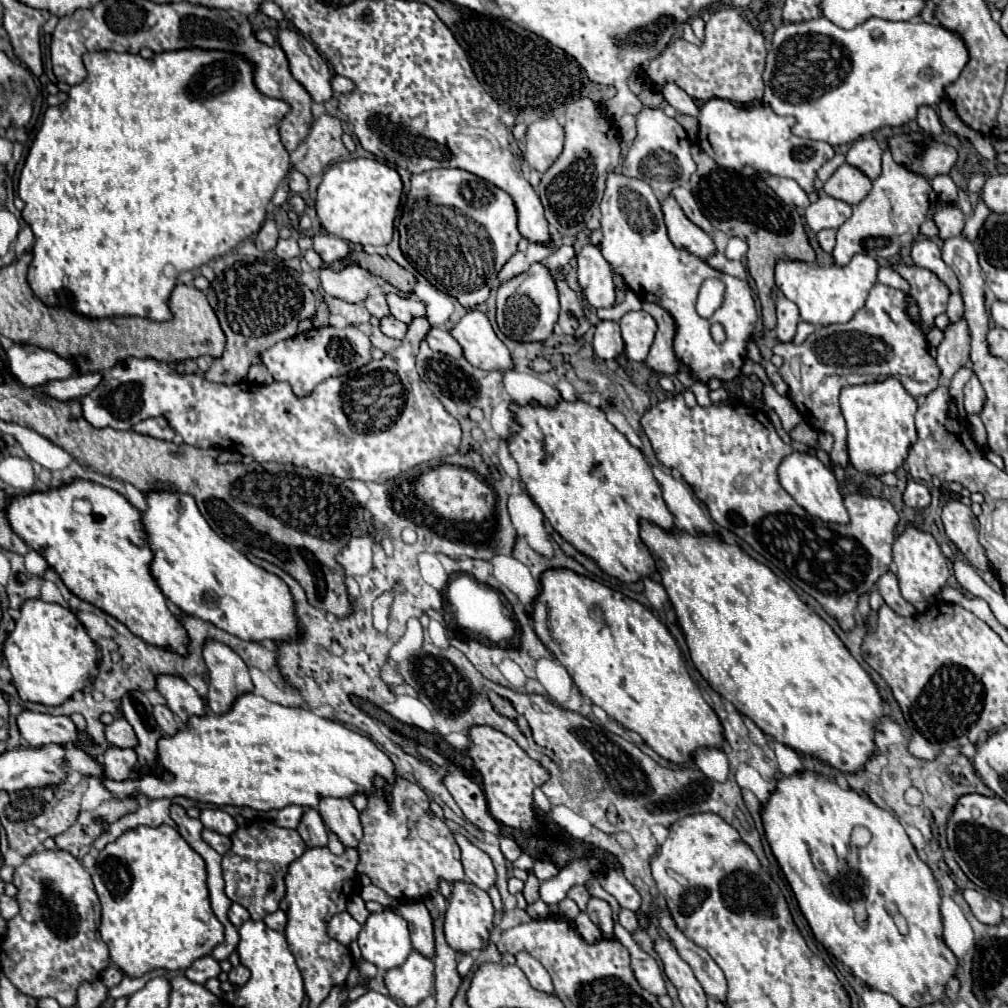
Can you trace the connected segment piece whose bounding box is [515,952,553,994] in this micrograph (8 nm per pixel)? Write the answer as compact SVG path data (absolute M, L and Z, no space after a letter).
M517 952L515 960L517 960L517 966L529 978L529 982L531 982L533 988L537 988L541 992L547 992L547 994L553 992L553 984L551 984L549 972L543 968L543 964L539 960L535 960L529 952Z

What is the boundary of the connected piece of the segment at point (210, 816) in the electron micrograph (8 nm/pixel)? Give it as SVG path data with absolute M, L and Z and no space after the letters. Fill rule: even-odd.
M203 810L201 812L201 818L203 826L207 830L213 830L213 832L219 832L219 834L225 834L225 836L231 836L235 830L237 830L237 822L223 810Z

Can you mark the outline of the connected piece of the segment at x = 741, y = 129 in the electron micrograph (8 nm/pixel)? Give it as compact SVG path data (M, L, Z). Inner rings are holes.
M707 100L701 106L701 116L699 116L699 128L707 132L701 136L701 146L713 160L731 170L741 170L743 166L753 166L759 172L771 174L771 176L781 176L781 178L793 178L797 184L811 194L813 192L813 180L815 172L825 164L827 160L833 158L833 148L827 142L813 142L807 138L797 138L791 134L793 118L789 116L779 116L769 110L769 106L755 106L755 108L745 108L737 106L727 100Z

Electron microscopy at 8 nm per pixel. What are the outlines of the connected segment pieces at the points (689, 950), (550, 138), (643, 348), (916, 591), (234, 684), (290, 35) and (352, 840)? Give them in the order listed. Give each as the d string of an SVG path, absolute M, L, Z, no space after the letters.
M661 912L661 928L669 934L673 946L677 948L679 956L691 966L691 970L695 972L697 980L701 982L703 990L717 998L719 1002L725 1002L725 994L727 994L727 982L725 976L721 972L721 968L713 962L713 958L699 946L695 946L675 924L673 920Z
M555 118L537 120L527 130L525 160L537 172L547 172L563 150L563 128Z
M627 312L621 316L621 334L623 334L623 344L625 344L625 358L629 362L643 362L649 354L649 348L655 338L657 324L655 320L643 312Z
M909 524L901 536L897 536L895 544L893 544L893 562L897 566L897 578L899 578L899 588L901 588L901 594L907 602L911 602L913 606L917 606L917 610L925 610L927 602L925 598L937 594L947 578L949 578L949 564L947 564L947 558L943 556L937 540L925 532L925 530L919 530L917 526Z
M207 642L203 658L209 668L207 702L211 712L225 714L241 694L253 692L249 668L241 658L237 658L237 654L233 654L233 650L229 650L229 646Z
M279 30L279 46L287 54L293 78L309 92L313 102L325 104L333 96L331 72L313 44L295 30Z
M323 798L317 806L325 826L333 832L345 848L355 848L363 836L359 824L359 812L353 808L351 800L345 798Z

